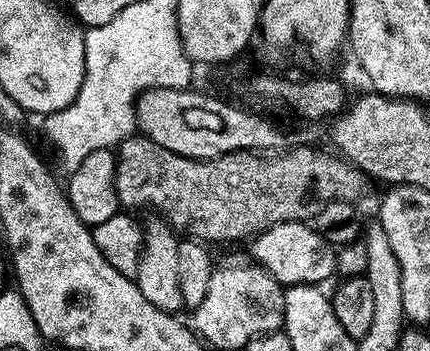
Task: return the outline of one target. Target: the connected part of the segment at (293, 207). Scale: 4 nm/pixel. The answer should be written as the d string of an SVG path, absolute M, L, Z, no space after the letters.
M134 134L120 142L115 152L117 158L115 174L117 198L119 199L120 205L127 210L135 210L131 208L152 208L152 210L155 211L152 213L158 214L175 229L176 233L182 234L184 237L194 237L194 239L204 242L212 242L211 240L244 240L244 242L247 242L256 236L260 236L262 232L267 232L273 226L285 224L289 220L310 221L319 212L322 205L333 202L334 200L359 202L359 199L373 187L372 181L369 179L366 172L362 172L360 168L349 163L342 155L334 151L331 151L331 153L311 146L301 146L286 152L287 151L278 154L260 154L252 151L233 151L227 155L218 156L217 159L197 160L174 154L173 151L167 150L165 146L158 145L157 142L153 142L147 136Z

